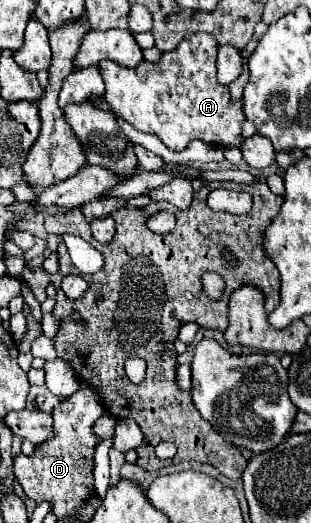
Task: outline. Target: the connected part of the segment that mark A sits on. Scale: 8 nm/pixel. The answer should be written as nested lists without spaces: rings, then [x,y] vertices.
[[[193,33],[187,35],[187,39],[183,39],[183,43],[175,47],[175,51],[163,53],[159,63],[149,63],[143,59],[137,67],[121,67],[119,63],[105,59],[103,63],[99,63],[105,81],[103,99],[115,115],[129,121],[141,133],[157,135],[171,151],[183,151],[195,139],[221,147],[241,147],[245,141],[241,135],[241,127],[247,121],[243,113],[243,101],[233,101],[229,95],[229,87],[217,81],[217,53],[218,45],[212,35]]]

